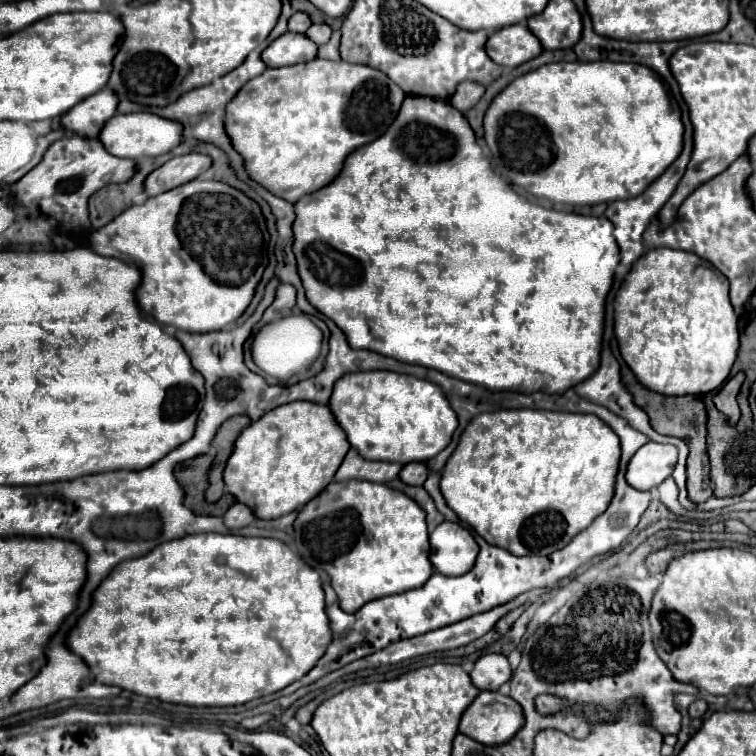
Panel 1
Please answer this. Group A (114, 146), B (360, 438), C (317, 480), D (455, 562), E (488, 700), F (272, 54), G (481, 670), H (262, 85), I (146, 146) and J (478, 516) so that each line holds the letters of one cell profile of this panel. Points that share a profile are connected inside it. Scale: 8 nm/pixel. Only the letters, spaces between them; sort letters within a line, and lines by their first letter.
A I
B
C
D
E
F
G
H
J

